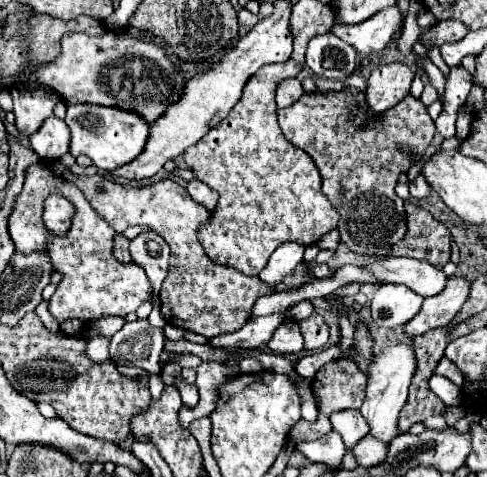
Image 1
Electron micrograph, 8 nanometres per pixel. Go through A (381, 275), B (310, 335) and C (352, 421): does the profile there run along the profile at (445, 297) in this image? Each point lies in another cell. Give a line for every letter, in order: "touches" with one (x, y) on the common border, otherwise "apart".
A: touches (439, 292)
B: apart
C: apart

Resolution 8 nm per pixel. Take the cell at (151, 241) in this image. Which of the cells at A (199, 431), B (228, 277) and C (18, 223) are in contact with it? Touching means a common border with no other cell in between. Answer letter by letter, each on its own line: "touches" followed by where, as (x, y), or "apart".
A: apart
B: touches (168, 265)
C: touches (146, 276)

